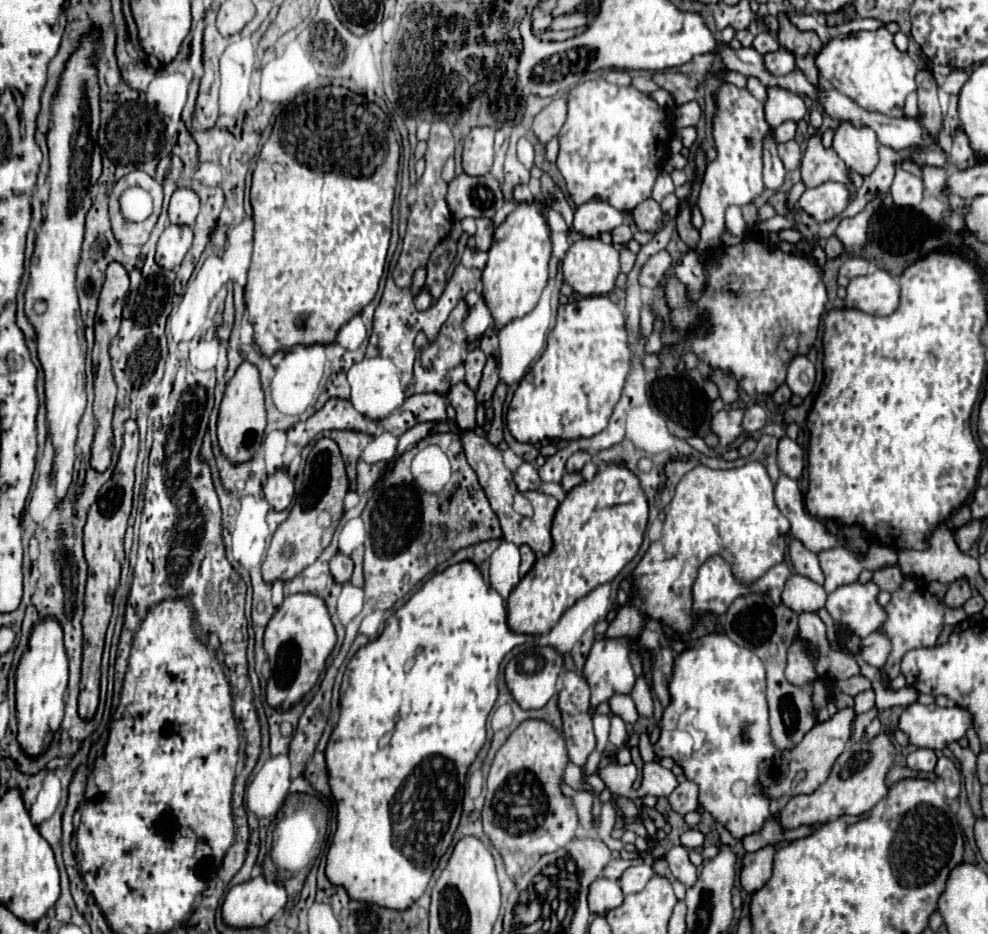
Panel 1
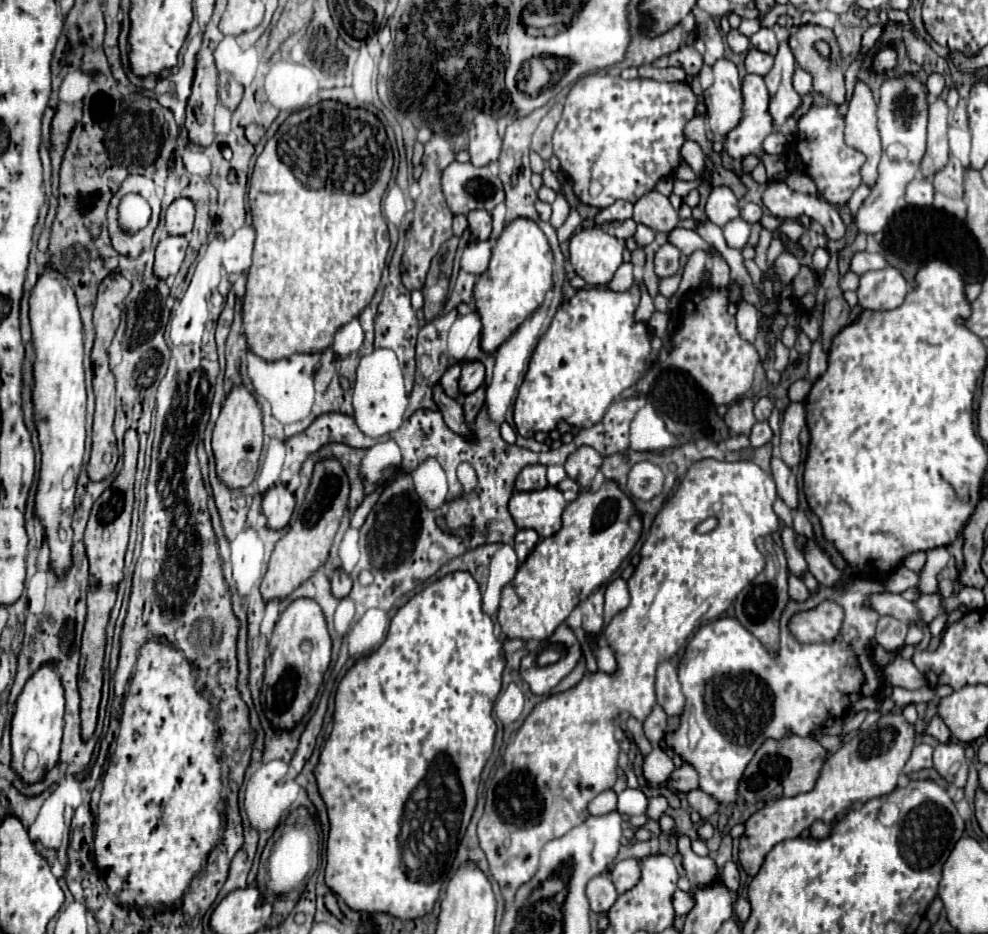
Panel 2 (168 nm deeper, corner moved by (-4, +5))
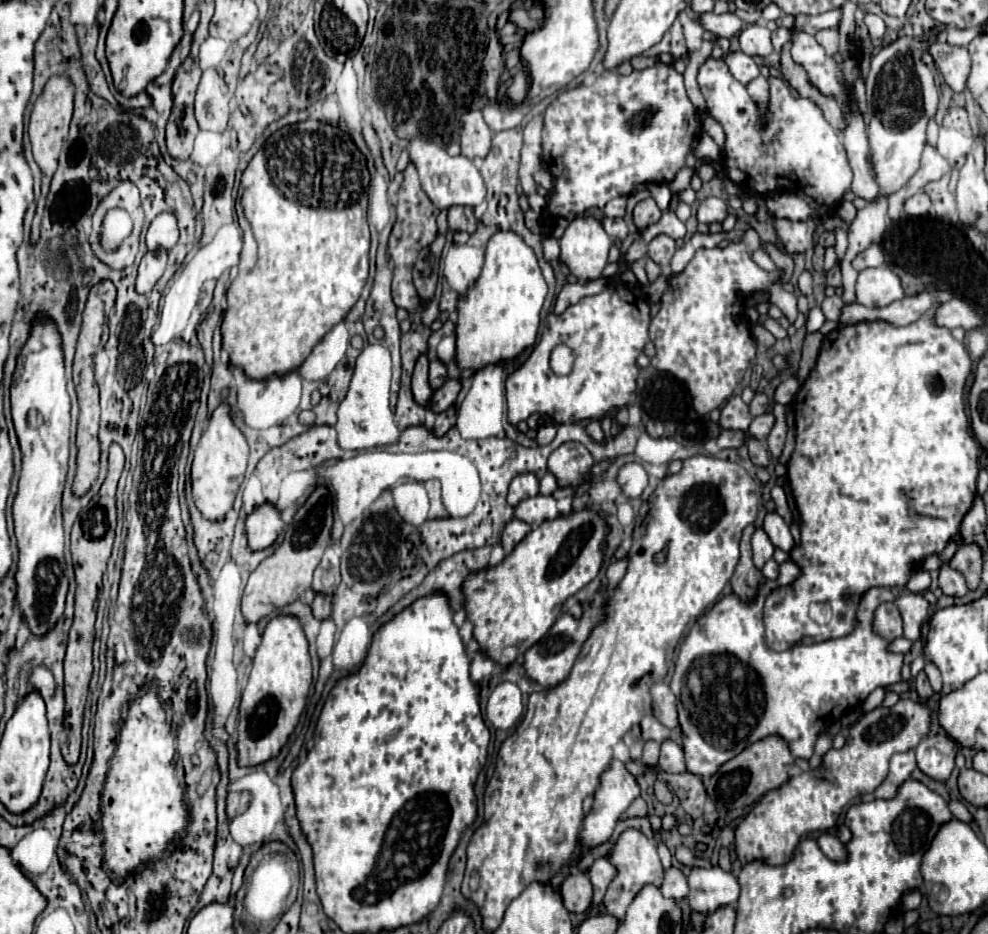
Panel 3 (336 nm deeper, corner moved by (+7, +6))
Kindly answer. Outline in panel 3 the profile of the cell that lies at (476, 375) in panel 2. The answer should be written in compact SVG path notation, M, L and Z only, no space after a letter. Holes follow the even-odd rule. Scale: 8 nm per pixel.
M449 379L441 389L437 389L437 391L433 393L431 403L429 403L429 409L431 409L433 413L443 413L443 411L447 411L447 409L455 403L459 389L461 389L459 381Z

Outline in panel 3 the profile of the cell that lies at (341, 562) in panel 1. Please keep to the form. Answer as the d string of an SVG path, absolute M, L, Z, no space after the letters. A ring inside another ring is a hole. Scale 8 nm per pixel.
M315 595L315 601L311 605L315 619L323 621L331 617L331 597L329 595Z

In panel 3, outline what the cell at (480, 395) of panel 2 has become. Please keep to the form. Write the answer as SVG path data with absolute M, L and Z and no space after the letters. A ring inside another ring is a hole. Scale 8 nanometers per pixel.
M455 407L447 409L445 413L437 413L437 415L435 415L433 433L435 433L437 437L441 437L441 435L445 435L453 425L455 425Z

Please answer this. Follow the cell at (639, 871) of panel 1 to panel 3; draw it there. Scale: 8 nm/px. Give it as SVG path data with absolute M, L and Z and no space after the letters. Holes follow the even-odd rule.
M603 857L603 859L595 859L595 863L589 867L589 879L593 885L593 905L599 905L603 901L603 895L607 891L609 881L615 877L615 869L613 865Z

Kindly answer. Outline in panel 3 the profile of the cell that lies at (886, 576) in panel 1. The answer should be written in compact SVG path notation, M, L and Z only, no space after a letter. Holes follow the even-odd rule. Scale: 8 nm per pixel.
M917 571L917 573L913 573L913 577L909 579L907 589L909 589L911 593L925 593L925 591L929 589L929 583L931 583L929 573L927 573L927 571Z

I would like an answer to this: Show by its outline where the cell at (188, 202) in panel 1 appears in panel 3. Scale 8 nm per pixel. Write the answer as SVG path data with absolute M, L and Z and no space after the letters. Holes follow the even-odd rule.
M161 213L147 229L147 249L149 251L169 251L179 239L177 219L173 213Z

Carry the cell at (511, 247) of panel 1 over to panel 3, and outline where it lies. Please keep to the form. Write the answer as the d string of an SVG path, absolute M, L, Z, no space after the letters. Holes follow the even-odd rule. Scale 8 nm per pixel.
M509 231L495 233L485 249L485 265L481 277L457 303L457 355L459 369L483 369L487 365L503 365L519 357L535 343L539 329L539 311L547 295L547 285L537 265L533 249L521 237Z

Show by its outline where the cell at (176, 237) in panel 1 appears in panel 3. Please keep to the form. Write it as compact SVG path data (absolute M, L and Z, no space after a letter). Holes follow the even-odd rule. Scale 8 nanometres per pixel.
M165 251L145 253L145 257L139 263L139 275L137 275L135 291L141 295L147 295L155 287L159 277L163 275L165 265L167 265L167 253Z

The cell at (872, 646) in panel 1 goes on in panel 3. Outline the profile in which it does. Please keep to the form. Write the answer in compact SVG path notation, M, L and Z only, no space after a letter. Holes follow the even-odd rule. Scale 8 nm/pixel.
M887 601L877 609L873 629L877 629L877 633L881 633L881 637L889 641L903 637L903 621L901 621L895 601Z

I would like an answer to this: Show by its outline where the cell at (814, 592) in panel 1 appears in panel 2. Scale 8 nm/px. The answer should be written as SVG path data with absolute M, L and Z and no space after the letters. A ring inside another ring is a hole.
M784 528L782 530L782 540L784 540L784 550L786 550L786 560L788 560L790 574L794 574L796 578L802 578L808 572L808 564L806 564L804 554L794 544L794 530Z

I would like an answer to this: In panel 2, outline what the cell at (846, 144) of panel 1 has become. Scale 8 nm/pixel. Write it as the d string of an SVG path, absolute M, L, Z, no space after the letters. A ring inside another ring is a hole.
M858 82L854 88L854 96L846 114L844 142L866 156L866 162L862 164L860 172L862 182L872 186L872 182L876 182L876 168L882 156L882 142L878 134L876 100L870 86L864 82Z

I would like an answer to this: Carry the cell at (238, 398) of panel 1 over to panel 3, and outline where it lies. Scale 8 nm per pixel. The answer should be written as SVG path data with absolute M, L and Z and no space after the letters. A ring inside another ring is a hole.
M219 405L209 419L209 425L195 449L193 465L191 465L191 489L195 507L207 521L223 521L225 515L231 511L239 485L245 477L249 447L243 433L235 427L229 407Z

